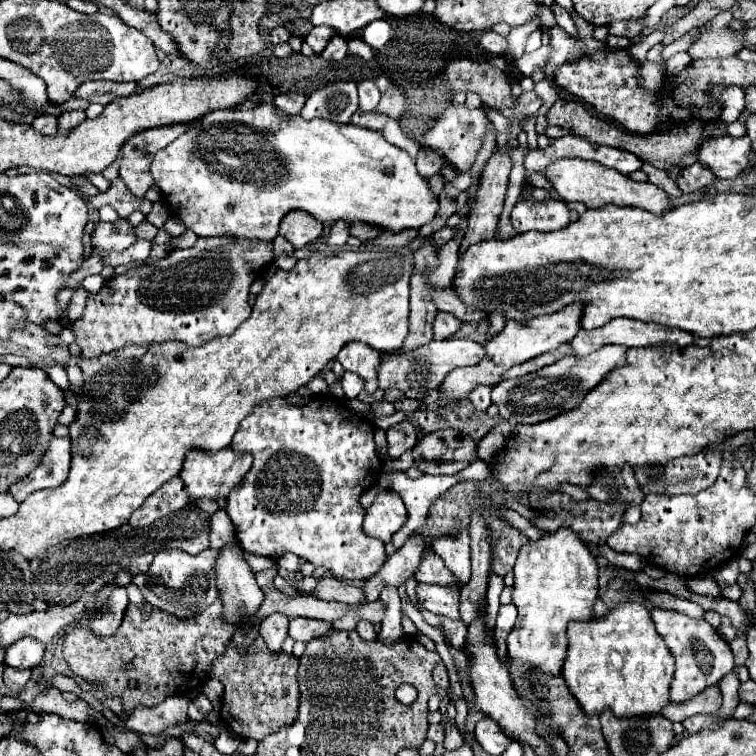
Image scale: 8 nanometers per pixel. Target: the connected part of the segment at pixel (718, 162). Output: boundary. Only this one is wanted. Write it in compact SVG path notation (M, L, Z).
M719 137L707 139L699 147L699 163L709 167L721 179L733 179L751 167L751 139L749 137Z

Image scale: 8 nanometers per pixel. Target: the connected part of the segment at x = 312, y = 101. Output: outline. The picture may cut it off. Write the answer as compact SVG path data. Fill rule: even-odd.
M337 81L317 89L309 95L301 109L303 119L329 119L335 123L349 123L357 111L357 85L353 81Z

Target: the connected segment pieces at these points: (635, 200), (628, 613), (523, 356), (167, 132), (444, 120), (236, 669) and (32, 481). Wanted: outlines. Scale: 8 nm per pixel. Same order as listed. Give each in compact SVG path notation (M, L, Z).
M559 159L545 169L545 177L551 181L553 189L565 199L565 201L579 201L585 203L589 209L601 207L607 203L613 205L631 205L631 207L641 207L651 213L665 213L669 209L669 199L667 193L655 187L653 183L637 183L629 179L627 175L619 173L617 169L603 167L597 161L585 161L585 159Z
M637 601L619 603L605 617L589 619L585 623L571 621L567 627L569 647L563 663L563 677L575 699L581 703L583 711L593 715L601 713L605 707L613 711L615 717L635 717L635 715L653 715L659 713L669 703L669 685L673 679L675 659L667 651L667 643L657 633L649 609Z
M567 305L567 309L561 309L553 315L543 315L535 319L523 319L523 321L507 321L505 329L485 343L487 355L483 357L479 365L467 367L467 369L453 369L445 377L441 385L443 395L449 399L465 399L469 391L475 389L477 385L489 385L489 387L497 385L501 381L501 375L513 365L529 361L541 353L557 349L561 343L571 341L575 333L579 331L579 315L583 317L583 305Z
M169 125L159 129L147 129L137 133L123 145L121 151L121 179L131 189L133 195L143 197L145 191L153 185L153 177L149 171L153 155L163 149L167 143L175 141L187 125Z
M465 103L463 105L451 105L441 117L435 119L433 127L423 135L423 147L429 147L445 157L447 163L451 163L459 173L465 173L471 169L477 151L481 149L481 139L487 129L487 115L483 109L469 109Z
M261 639L255 641L247 653L241 653L233 643L227 643L227 649L223 655L219 655L211 669L209 679L219 679L225 685L223 693L223 705L221 705L221 717L227 723L227 727L241 735L241 737L253 737L253 739L265 739L271 733L277 733L279 729L293 725L295 715L299 715L299 657L279 651L271 653Z
M51 437L47 453L39 459L39 465L23 479L11 485L11 495L21 503L27 495L39 489L59 487L69 473L71 451L69 451L69 437Z

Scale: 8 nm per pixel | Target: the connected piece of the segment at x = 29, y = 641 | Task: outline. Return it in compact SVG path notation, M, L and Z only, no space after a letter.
M23 637L23 641L17 641L15 645L9 645L5 651L5 665L11 667L35 667L43 659L43 645L35 641L33 637Z

